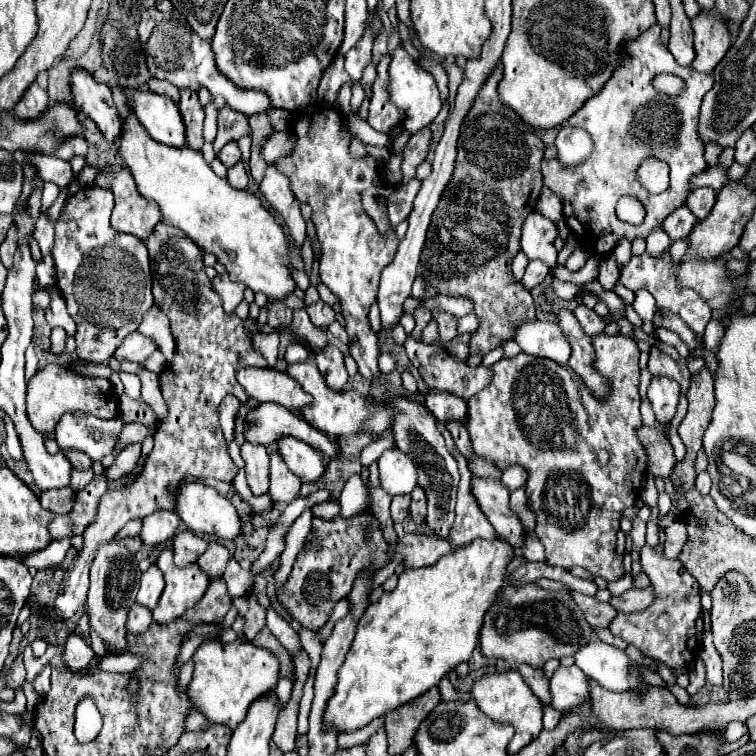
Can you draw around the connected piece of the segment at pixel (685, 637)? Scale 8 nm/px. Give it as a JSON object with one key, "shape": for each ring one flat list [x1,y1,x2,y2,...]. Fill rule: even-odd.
{"shape":[[644,545,640,549,640,563,646,575,650,577,650,585,656,591,656,599,652,605,640,613,618,613,610,621,610,631,616,637,622,637,626,643,638,647,644,655,654,657,662,663,666,663,670,669,682,669,688,663,694,661,698,655,698,639,696,639,696,629,694,621,696,615,700,613,700,595,698,595,698,583,696,579,686,571,680,559,666,559,662,553,658,553,652,545],[660,613,668,613,672,617,672,627,664,633,656,631,654,619]]}

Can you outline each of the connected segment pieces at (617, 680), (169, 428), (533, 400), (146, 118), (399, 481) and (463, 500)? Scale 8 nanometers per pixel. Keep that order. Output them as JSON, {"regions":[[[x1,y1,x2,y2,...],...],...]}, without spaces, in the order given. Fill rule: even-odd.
{"regions":[[[594,639,580,647,574,653,576,665,594,681,598,681,608,691,630,691,634,689,642,677,638,669,634,667,634,661,628,659,628,655,622,649,616,649,600,639],[634,667,634,677,630,677,630,671]],[[162,221,156,225,156,231,148,239,146,247,150,253,154,303,170,317,172,335,176,337,176,359,160,375,160,389,168,407,168,417,158,423,154,449,146,457,138,479,118,493,106,491,100,499,96,523,84,531,84,549,68,567,60,583,60,595,52,605,54,615,60,619,70,619,86,605,88,573,96,549,102,543,112,541,130,519,146,517,158,509,174,509,170,487,178,485,188,475,228,483,234,479,238,467,226,453,226,441,222,439,216,413,218,403,228,393,236,395,240,401,248,399,236,381,236,367,268,367,266,359,252,349,252,341,244,331,244,321,236,313,224,313,220,297,212,291,210,279,204,273,202,251,192,239,188,239,188,235,184,235,184,231]],[[598,333,592,337,592,345,596,349,594,369,610,381,608,397,596,397,568,365,520,353,516,359,500,359,490,367,490,385,468,401,468,433,476,455,484,461,494,463,498,469,510,465,526,469,526,499,536,515,536,535,546,547,548,559,556,557,556,565,564,569,578,565,590,575,616,581,624,575,622,557,616,555,620,517,626,507,634,505,648,469,648,453,636,439,642,425,638,397,640,351,636,341,626,335]],[[142,91,130,97,128,105,136,111,136,117,146,127,150,137,172,147,186,145,184,119,172,99,152,91]],[[398,447,386,449,378,459,378,467,382,489,386,489,392,497,410,493,416,487,416,467,402,451,398,451]],[[452,453,458,461,460,469,460,487,458,487,458,503,456,503,456,519,450,533,450,543,454,549,470,545,474,539,496,539,494,527,488,523,484,513,480,511,476,499,470,493,472,473,468,471,468,461,462,453]]]}

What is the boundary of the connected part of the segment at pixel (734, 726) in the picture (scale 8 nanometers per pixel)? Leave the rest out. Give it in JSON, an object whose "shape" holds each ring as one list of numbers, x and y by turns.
{"shape":[[730,723,730,725,726,727,726,741,728,741,728,743,738,741,744,733,746,733,746,725,744,725,744,723]]}

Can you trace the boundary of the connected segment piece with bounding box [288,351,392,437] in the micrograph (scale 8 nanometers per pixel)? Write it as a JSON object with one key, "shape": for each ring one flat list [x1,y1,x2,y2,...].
{"shape":[[314,351,308,355,306,361,302,363,292,363,288,365,288,375,292,379,296,379,304,391,308,391,314,401,308,407,300,409,300,415,304,417,306,423,310,423,312,427,316,427,318,431,324,431,326,435,352,435,360,429,364,431,372,431,374,435,384,433,390,425,392,425,392,411,388,411,384,401,376,401,376,405,370,405,358,391,350,389,350,391,330,391,316,367,316,355]]}

